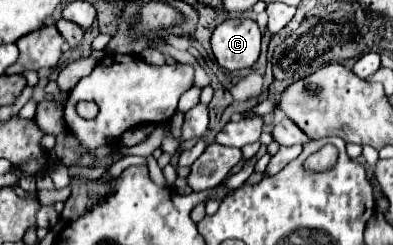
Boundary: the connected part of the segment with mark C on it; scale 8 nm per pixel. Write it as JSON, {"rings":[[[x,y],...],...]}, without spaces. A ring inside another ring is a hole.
{"rings":[[[225,19],[211,35],[211,47],[221,67],[235,71],[251,67],[261,49],[261,31],[251,19]]]}

